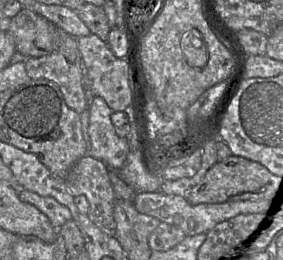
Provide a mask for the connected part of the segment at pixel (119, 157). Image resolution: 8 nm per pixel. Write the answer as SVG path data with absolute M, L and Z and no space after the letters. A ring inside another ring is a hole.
M96 96L88 107L89 126L87 133L87 151L91 156L104 162L110 170L119 171L129 153L125 138L119 137L111 122L112 111L103 98Z

